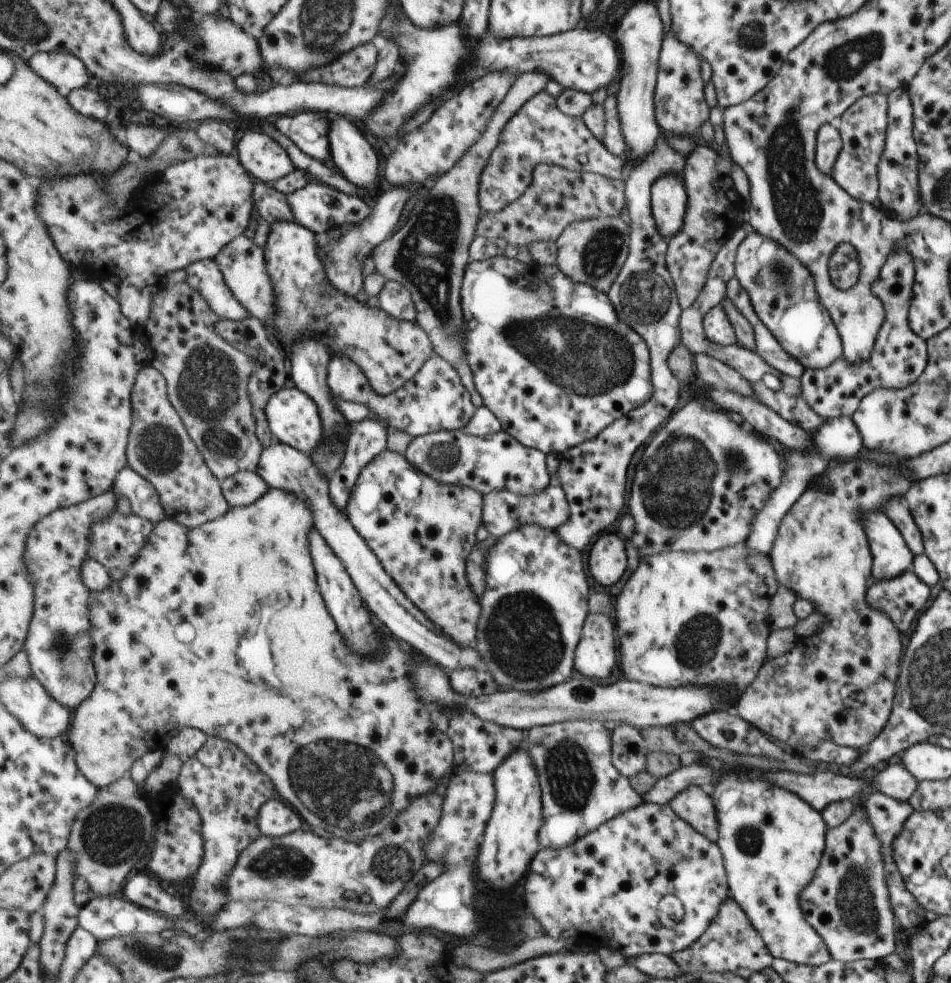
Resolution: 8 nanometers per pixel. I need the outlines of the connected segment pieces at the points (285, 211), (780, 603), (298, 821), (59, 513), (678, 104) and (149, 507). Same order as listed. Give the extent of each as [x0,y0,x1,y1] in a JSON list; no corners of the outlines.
[[253,181,296,222],[767,586,797,631],[258,799,306,838],[24,491,117,711],[654,29,709,140],[113,467,166,525]]

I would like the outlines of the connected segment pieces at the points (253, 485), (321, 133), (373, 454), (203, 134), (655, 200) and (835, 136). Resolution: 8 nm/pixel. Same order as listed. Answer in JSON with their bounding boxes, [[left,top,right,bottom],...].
[[222,471,269,506],[274,112,332,161],[330,420,388,514],[196,119,237,154],[651,172,687,241],[814,126,842,176]]

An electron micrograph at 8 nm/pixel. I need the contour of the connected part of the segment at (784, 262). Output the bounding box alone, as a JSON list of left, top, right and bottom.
[733,232,841,369]

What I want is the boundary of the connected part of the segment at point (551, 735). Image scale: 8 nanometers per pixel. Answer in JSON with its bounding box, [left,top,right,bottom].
[525,721,642,849]

